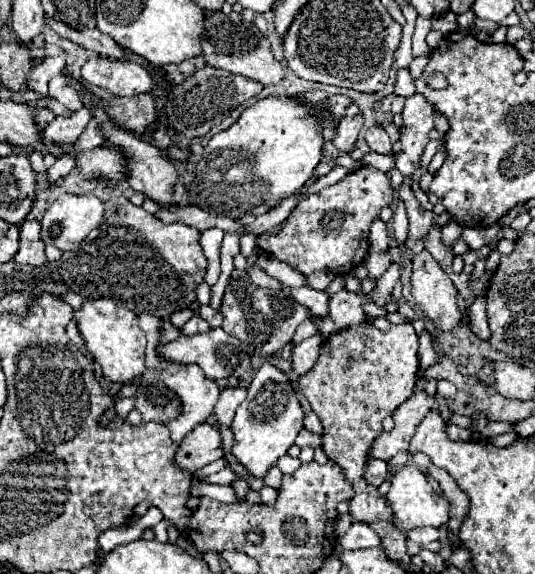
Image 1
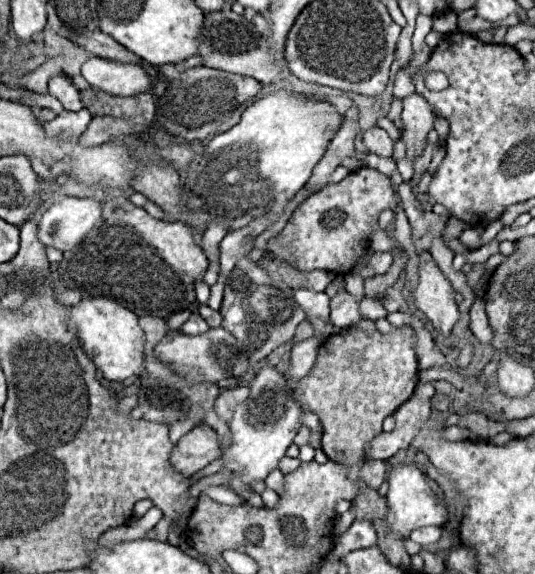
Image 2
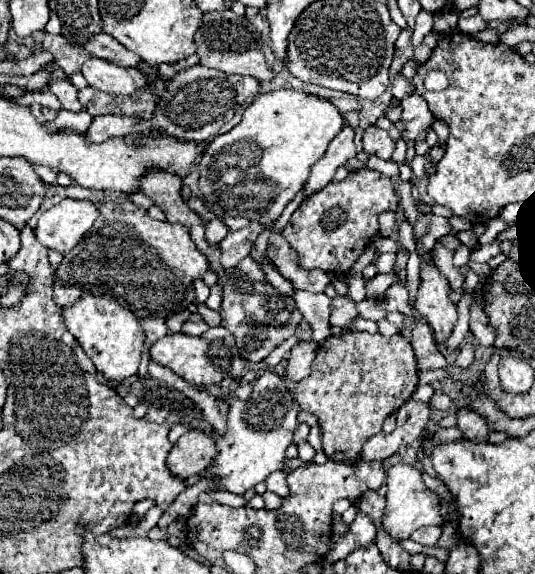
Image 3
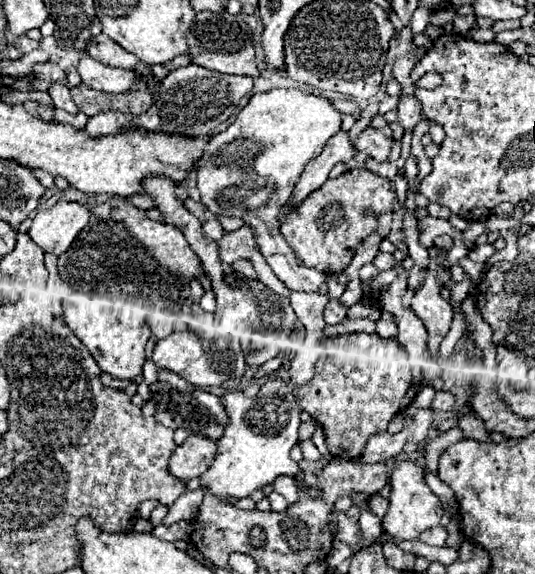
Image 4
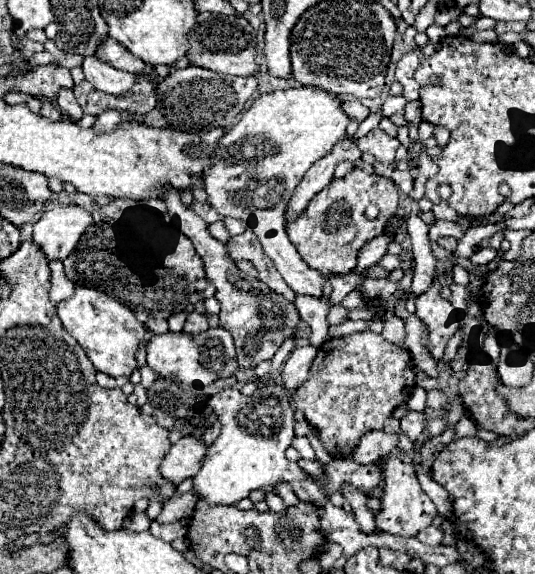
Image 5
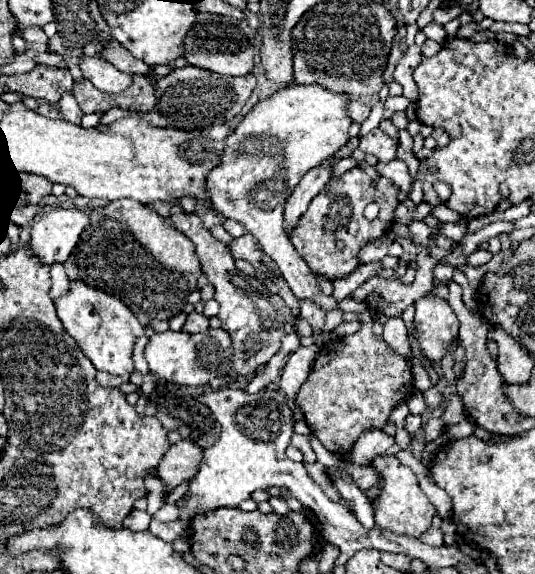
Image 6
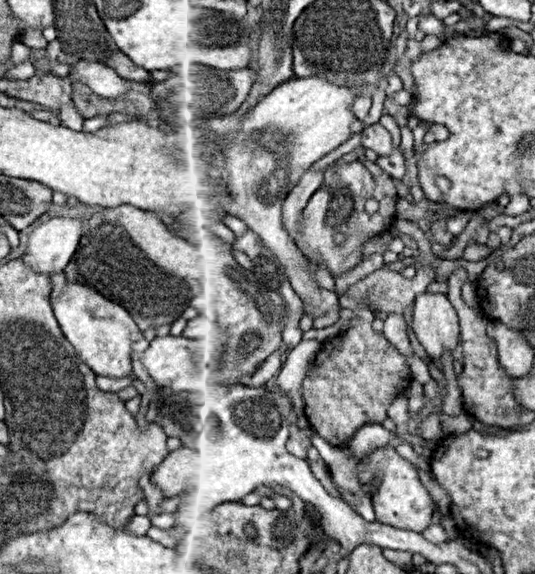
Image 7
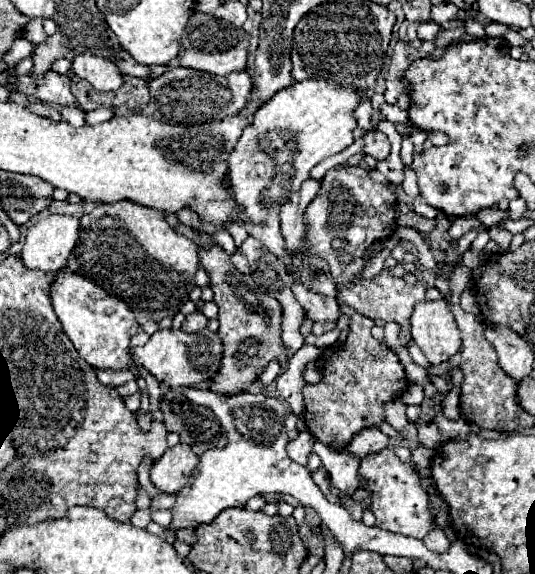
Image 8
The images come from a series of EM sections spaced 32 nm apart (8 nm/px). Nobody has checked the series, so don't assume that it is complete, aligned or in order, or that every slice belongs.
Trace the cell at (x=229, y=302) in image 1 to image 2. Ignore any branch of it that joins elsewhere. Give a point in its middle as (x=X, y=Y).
(x=263, y=318)

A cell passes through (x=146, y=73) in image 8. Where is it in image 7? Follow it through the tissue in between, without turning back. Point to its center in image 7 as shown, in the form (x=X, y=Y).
(x=121, y=63)

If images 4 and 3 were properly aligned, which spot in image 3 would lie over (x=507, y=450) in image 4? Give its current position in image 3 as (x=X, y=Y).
(x=502, y=449)

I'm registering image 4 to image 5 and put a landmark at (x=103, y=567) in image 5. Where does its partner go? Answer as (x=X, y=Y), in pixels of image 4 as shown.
(x=108, y=568)

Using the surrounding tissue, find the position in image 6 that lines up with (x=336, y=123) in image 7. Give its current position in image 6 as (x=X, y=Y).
(x=336, y=128)

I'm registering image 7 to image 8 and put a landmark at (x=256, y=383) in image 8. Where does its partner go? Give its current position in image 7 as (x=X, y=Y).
(x=256, y=378)

